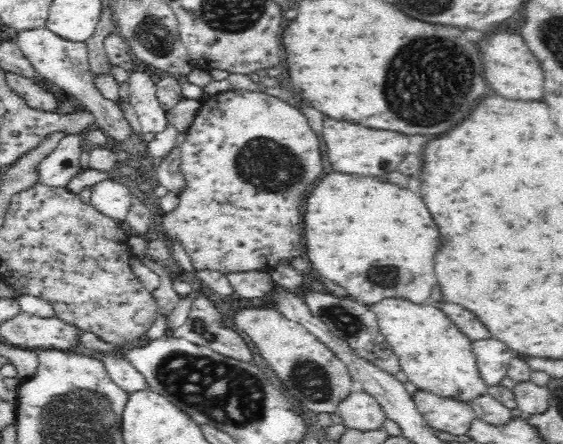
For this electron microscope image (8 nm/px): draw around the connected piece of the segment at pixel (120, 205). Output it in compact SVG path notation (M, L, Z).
M107 179L91 187L90 205L116 222L126 220L130 210L130 192Z

